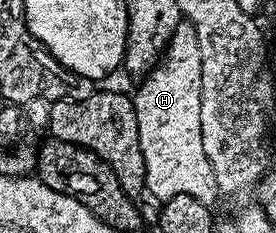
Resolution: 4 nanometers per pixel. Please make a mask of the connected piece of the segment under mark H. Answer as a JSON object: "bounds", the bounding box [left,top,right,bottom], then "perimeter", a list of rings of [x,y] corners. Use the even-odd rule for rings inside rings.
{"bounds":[133,23,219,205],"perimeter":[[[179,23],[176,33],[166,46],[166,53],[158,63],[141,80],[138,92],[133,92],[136,109],[136,125],[140,133],[140,153],[144,153],[144,169],[146,170],[146,189],[160,200],[165,201],[177,195],[196,197],[196,201],[207,205],[219,198],[216,177],[212,165],[204,153],[204,137],[200,127],[200,93],[202,89],[202,70],[200,69],[200,45],[196,41],[196,33],[189,23]]]}

